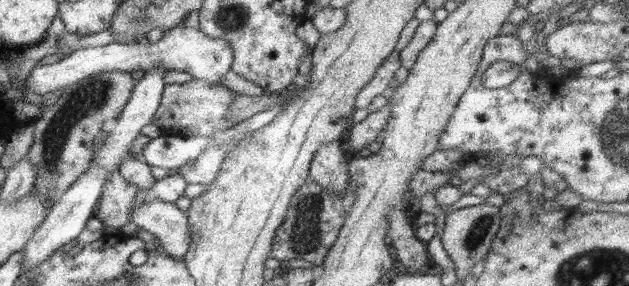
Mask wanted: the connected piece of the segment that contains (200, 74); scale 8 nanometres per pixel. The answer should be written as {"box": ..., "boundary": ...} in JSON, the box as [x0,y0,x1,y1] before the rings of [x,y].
{"box":[20,24,233,96],"boundary":[[[183,24],[164,32],[163,37],[150,45],[147,41],[138,44],[112,43],[104,47],[90,47],[78,49],[68,57],[60,60],[46,60],[40,63],[20,88],[22,94],[35,93],[44,96],[62,88],[68,88],[90,76],[108,71],[149,71],[150,69],[178,70],[190,74],[194,80],[202,80],[210,86],[222,85],[222,77],[231,70],[233,63],[232,46],[226,40],[214,39],[204,36],[200,27],[190,28]]]}

